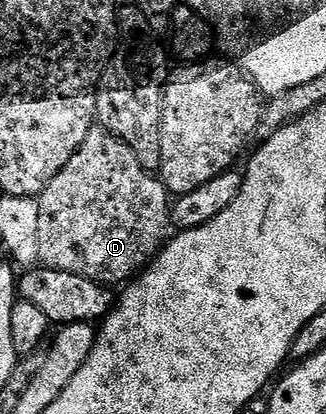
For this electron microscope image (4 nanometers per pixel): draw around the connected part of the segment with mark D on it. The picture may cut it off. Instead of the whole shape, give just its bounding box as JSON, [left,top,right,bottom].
[37,126,169,286]

